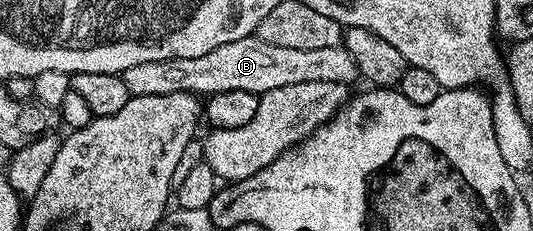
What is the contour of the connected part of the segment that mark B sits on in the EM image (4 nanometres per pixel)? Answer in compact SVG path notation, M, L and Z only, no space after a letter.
M258 34L237 38L237 42L225 42L225 46L217 46L217 50L201 54L201 58L169 58L161 62L137 62L137 66L129 66L129 70L125 70L121 75L132 96L193 92L203 98L225 90L249 90L262 94L269 90L277 90L281 86L297 86L297 82L337 82L351 86L354 85L354 80L360 79L357 62L353 62L353 54L349 54L349 50L342 44L325 46L318 50L292 50L289 46L273 46L273 42L265 42Z

